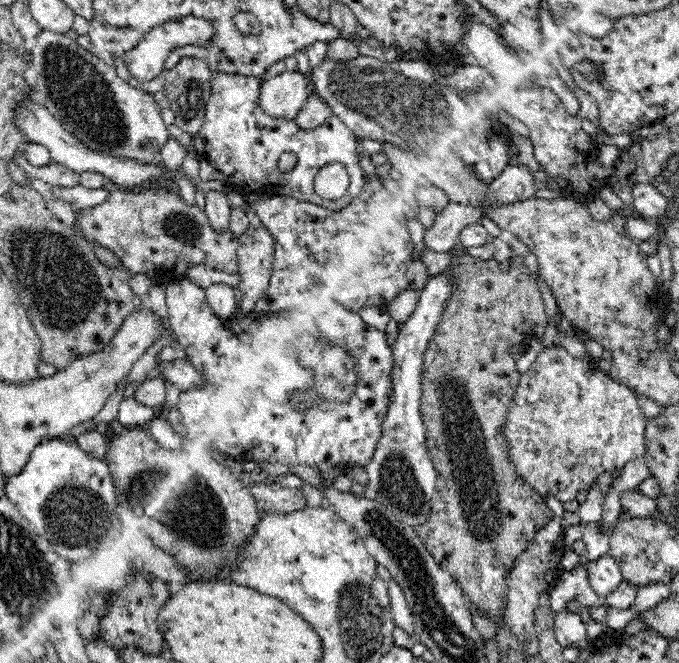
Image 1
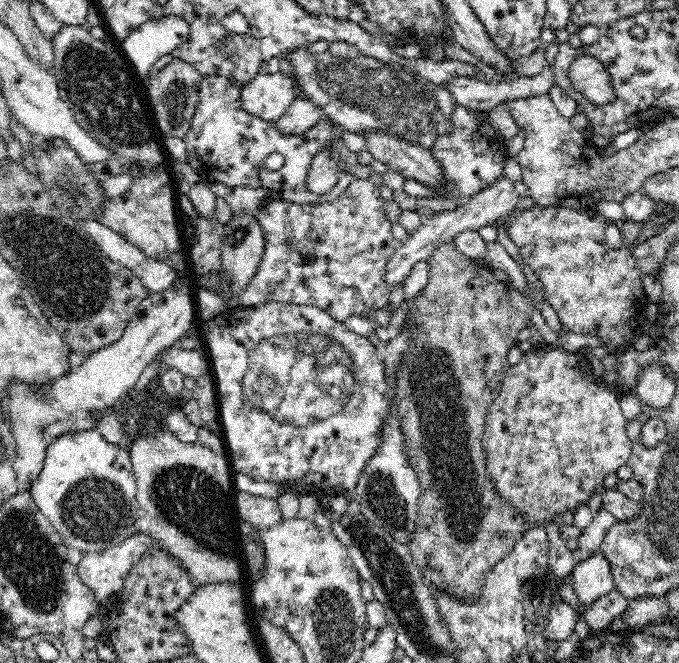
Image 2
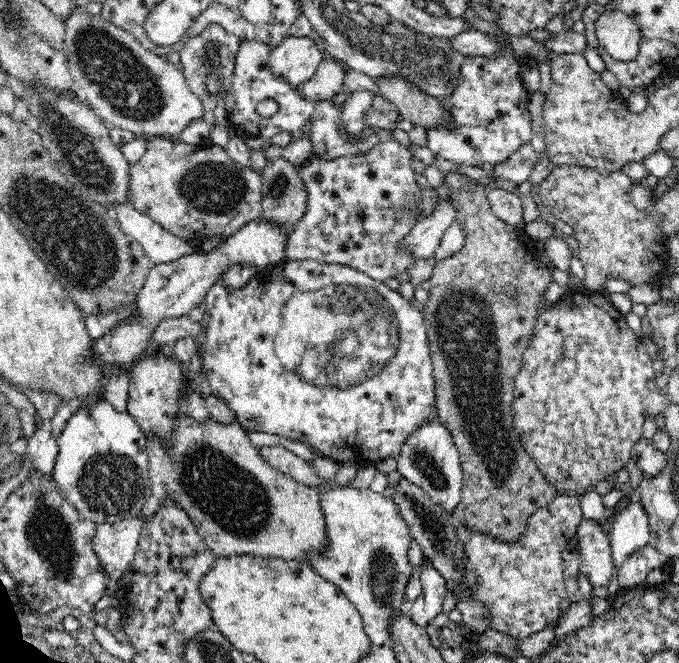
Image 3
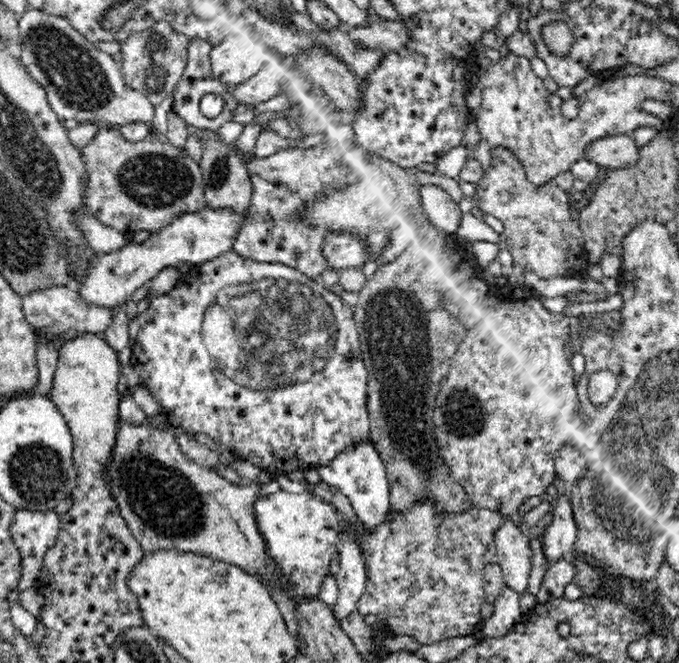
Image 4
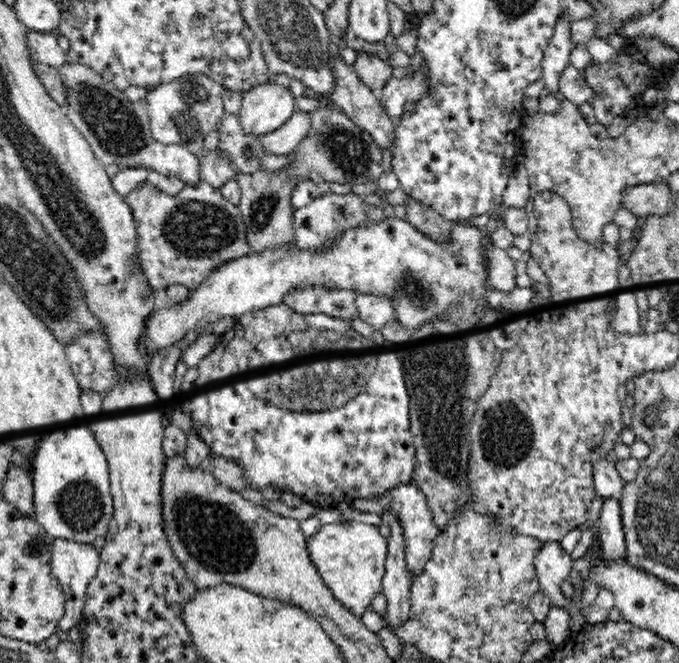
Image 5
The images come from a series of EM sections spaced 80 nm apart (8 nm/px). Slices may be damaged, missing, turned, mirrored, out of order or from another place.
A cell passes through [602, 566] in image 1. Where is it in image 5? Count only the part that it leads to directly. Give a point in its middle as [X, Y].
[613, 540]

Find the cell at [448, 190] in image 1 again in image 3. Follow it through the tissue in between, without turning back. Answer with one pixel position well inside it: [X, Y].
[427, 112]

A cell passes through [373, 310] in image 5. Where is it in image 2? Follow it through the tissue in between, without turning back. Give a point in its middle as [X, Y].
[492, 204]

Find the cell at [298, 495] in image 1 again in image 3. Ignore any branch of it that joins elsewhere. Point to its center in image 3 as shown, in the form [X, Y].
[282, 461]

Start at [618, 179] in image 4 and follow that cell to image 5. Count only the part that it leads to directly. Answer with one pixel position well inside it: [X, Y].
[674, 250]

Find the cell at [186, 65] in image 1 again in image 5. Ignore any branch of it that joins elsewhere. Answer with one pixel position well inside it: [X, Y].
[184, 112]

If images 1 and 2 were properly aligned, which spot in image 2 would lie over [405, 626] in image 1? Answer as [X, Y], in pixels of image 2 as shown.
[384, 635]

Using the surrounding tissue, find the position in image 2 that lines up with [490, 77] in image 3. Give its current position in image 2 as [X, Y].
[464, 119]

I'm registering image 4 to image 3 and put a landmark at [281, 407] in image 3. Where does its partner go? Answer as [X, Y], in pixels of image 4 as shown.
[211, 403]

